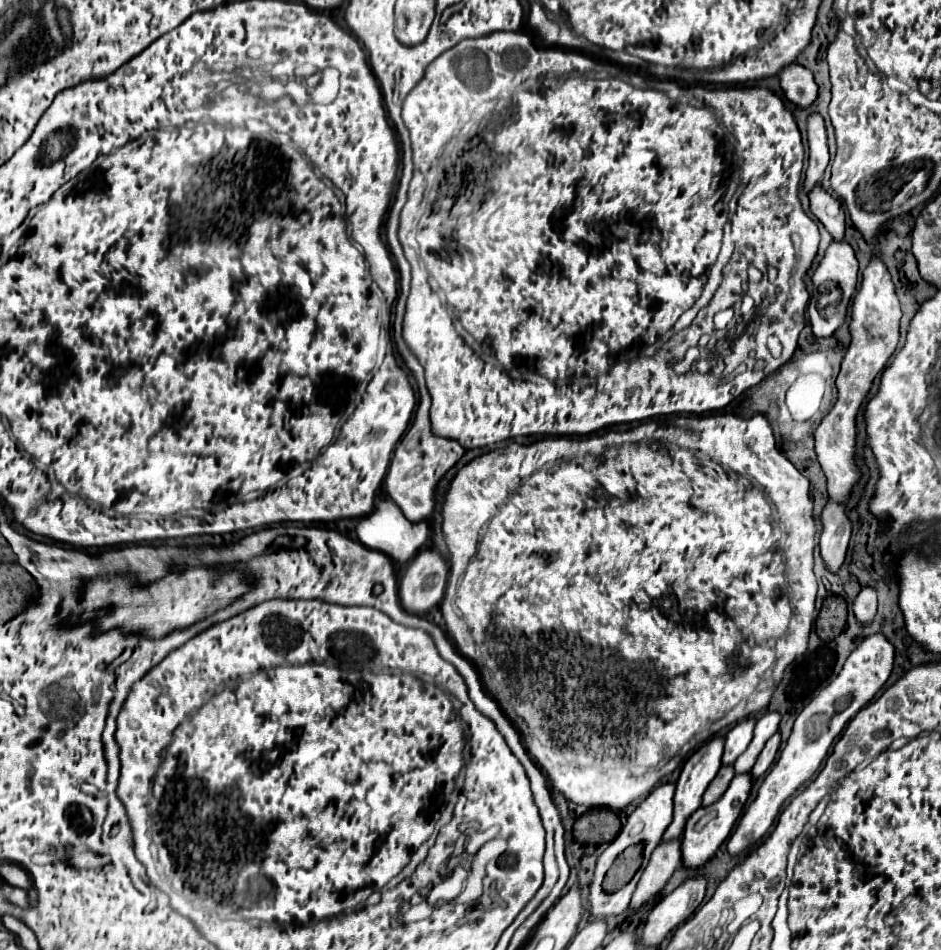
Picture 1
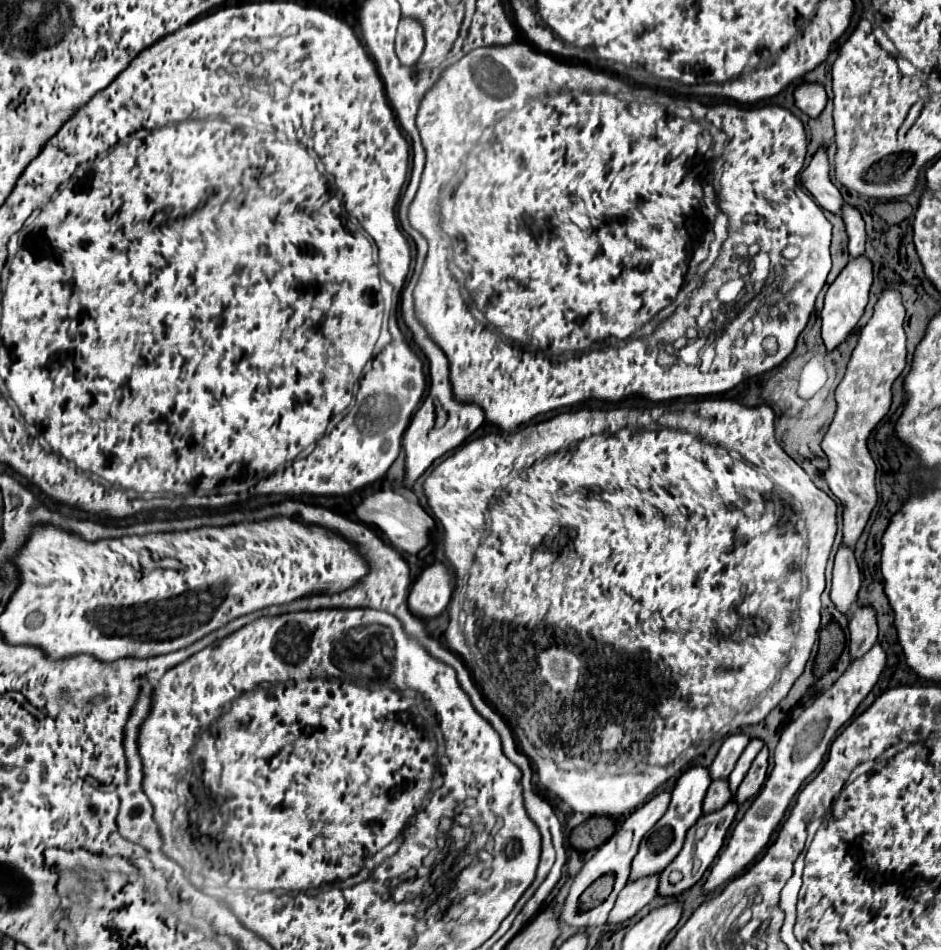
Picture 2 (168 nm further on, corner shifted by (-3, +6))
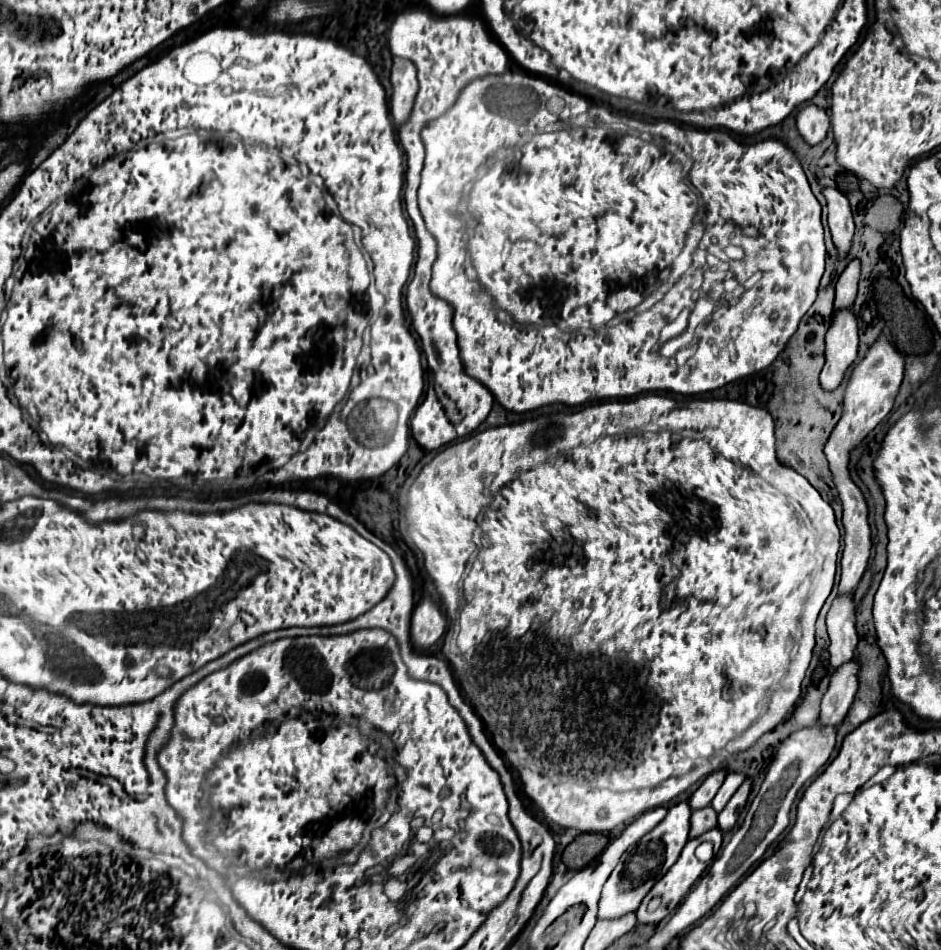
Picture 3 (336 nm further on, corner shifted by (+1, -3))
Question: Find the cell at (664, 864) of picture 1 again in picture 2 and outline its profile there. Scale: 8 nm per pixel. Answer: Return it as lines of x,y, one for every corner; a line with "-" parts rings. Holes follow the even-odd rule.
658,875
628,883
618,895
606,925
620,925
632,919
644,905
648,905
656,897
656,889
658,889

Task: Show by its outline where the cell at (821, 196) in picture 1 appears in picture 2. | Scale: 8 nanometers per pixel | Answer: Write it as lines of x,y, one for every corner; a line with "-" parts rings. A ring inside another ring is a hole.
844,205
842,209
842,219
846,223
846,233
850,237
850,243
848,243
848,251
850,251
850,257
860,257
864,255
864,243
866,243
866,229
864,229
864,221
860,217
860,213
850,207
850,205

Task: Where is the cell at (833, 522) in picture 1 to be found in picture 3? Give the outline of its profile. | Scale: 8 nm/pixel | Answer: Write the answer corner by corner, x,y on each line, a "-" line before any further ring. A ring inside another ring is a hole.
840,594
834,598
826,626
830,634
830,668
838,668
840,664
854,658
854,650
858,644
856,636
856,614
854,614
854,600
850,594

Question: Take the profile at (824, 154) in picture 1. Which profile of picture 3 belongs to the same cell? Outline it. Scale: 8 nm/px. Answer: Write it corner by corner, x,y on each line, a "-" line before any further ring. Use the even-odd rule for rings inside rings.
822,188
822,196
826,198
828,206
828,226
832,232
832,240
838,248
838,254
846,256
854,234
854,222
848,198
836,188

